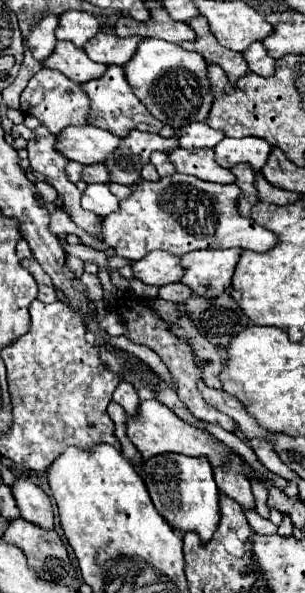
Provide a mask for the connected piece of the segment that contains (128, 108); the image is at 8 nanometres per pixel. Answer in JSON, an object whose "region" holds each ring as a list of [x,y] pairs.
{"region":[[[117,65],[107,67],[107,71],[99,79],[95,79],[91,83],[83,83],[81,87],[87,93],[87,97],[91,99],[91,113],[87,115],[87,119],[89,119],[91,125],[95,125],[99,129],[107,129],[107,131],[111,131],[115,135],[121,135],[121,137],[125,137],[127,131],[133,131],[133,129],[147,131],[147,133],[159,133],[161,131],[163,123],[157,121],[141,105],[141,101],[133,95],[133,91],[131,91],[131,87],[129,87],[129,83],[127,83],[125,73],[123,73],[121,67],[117,67]]]}

